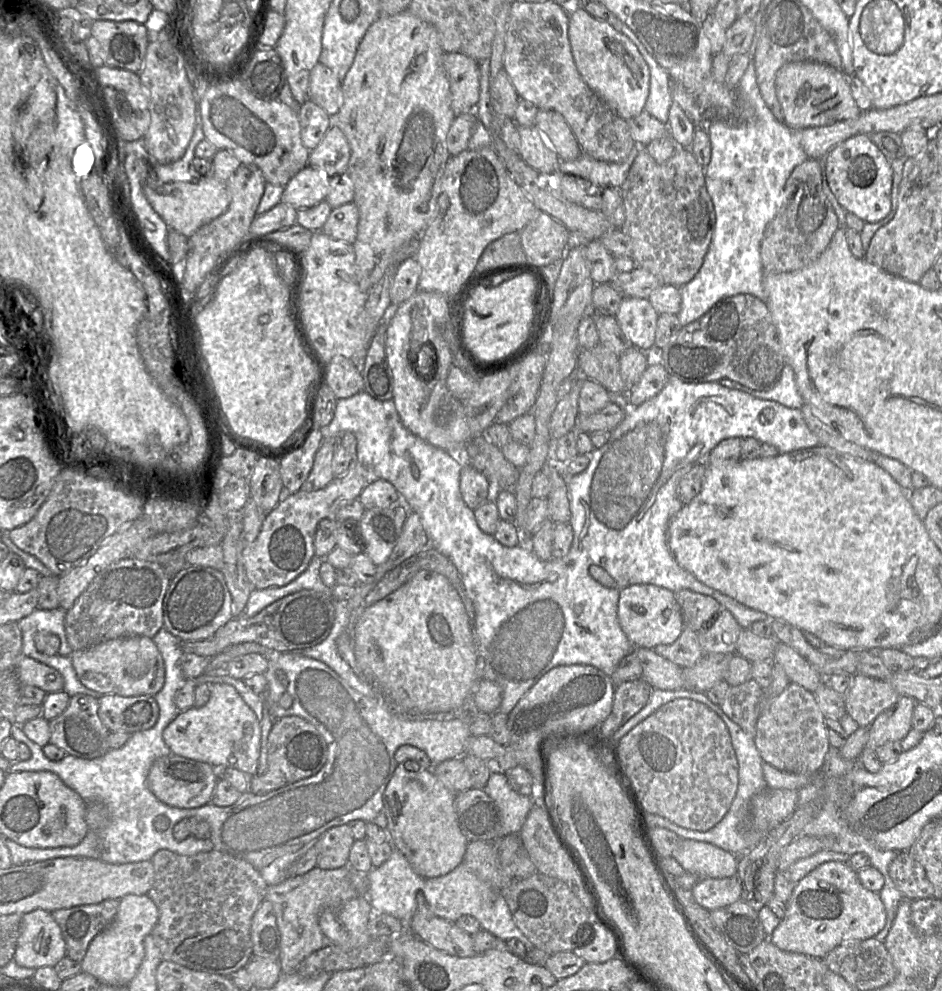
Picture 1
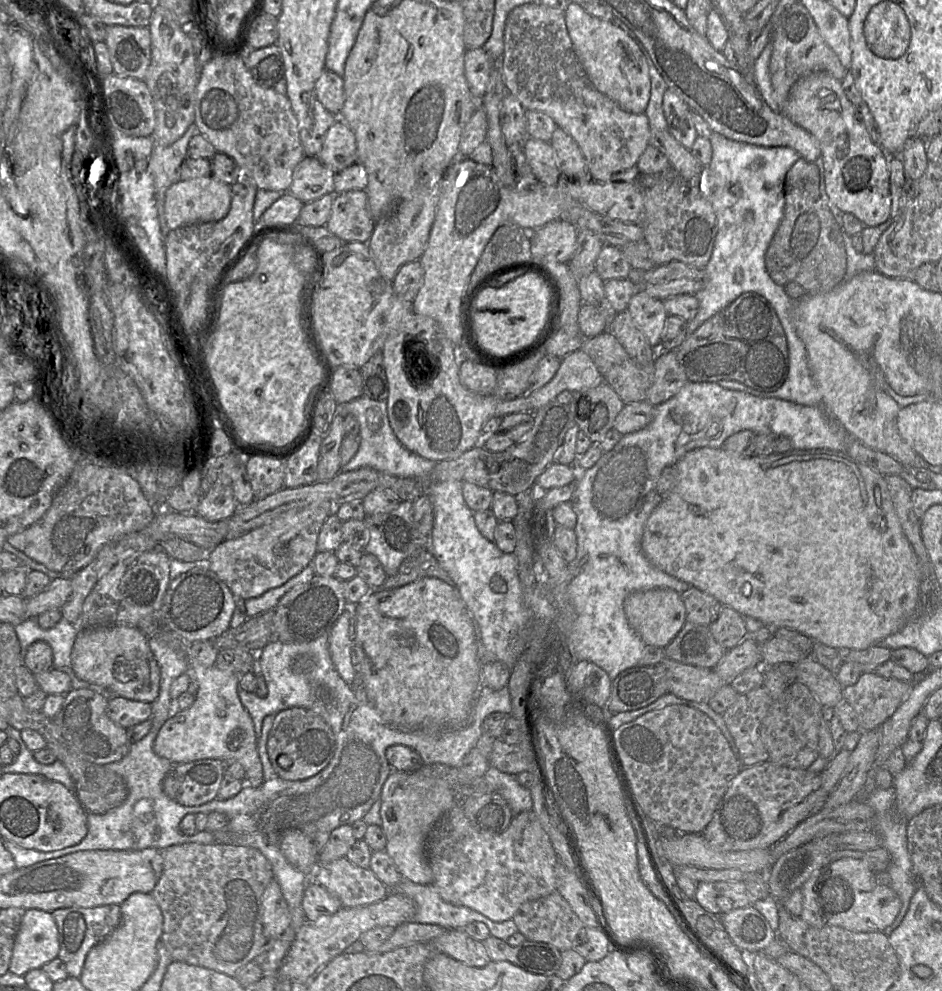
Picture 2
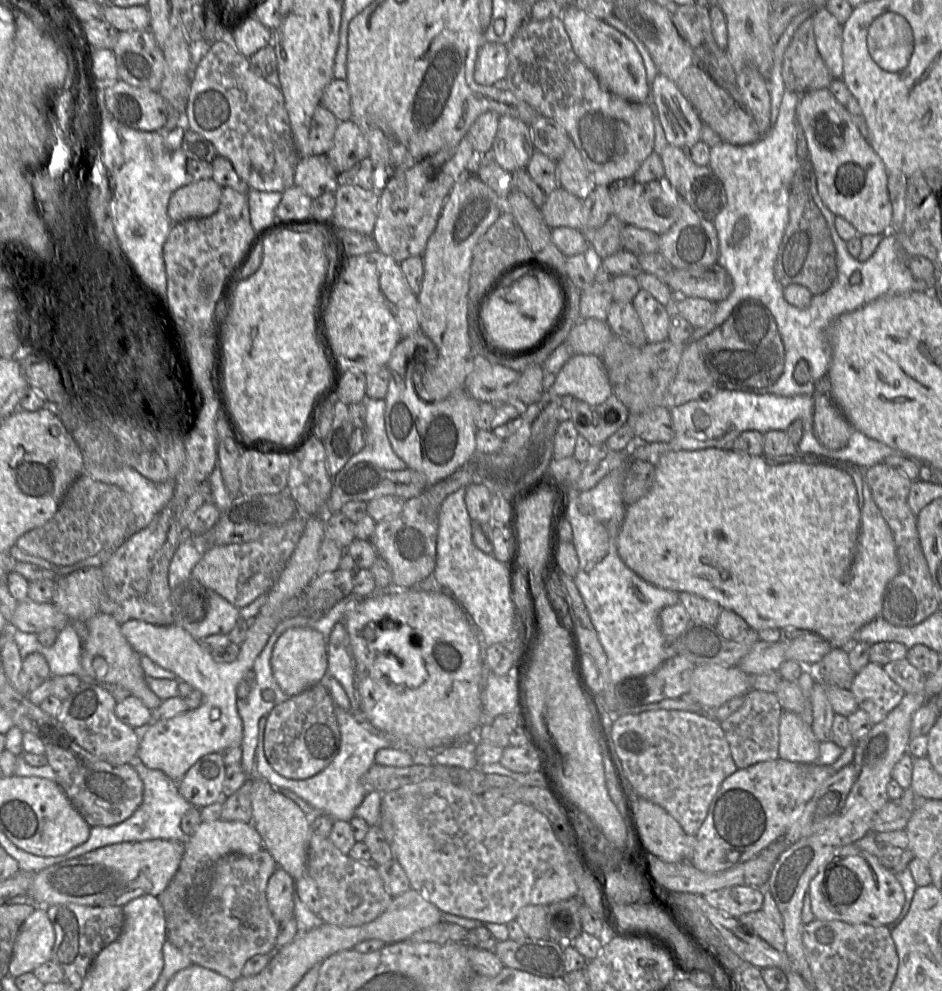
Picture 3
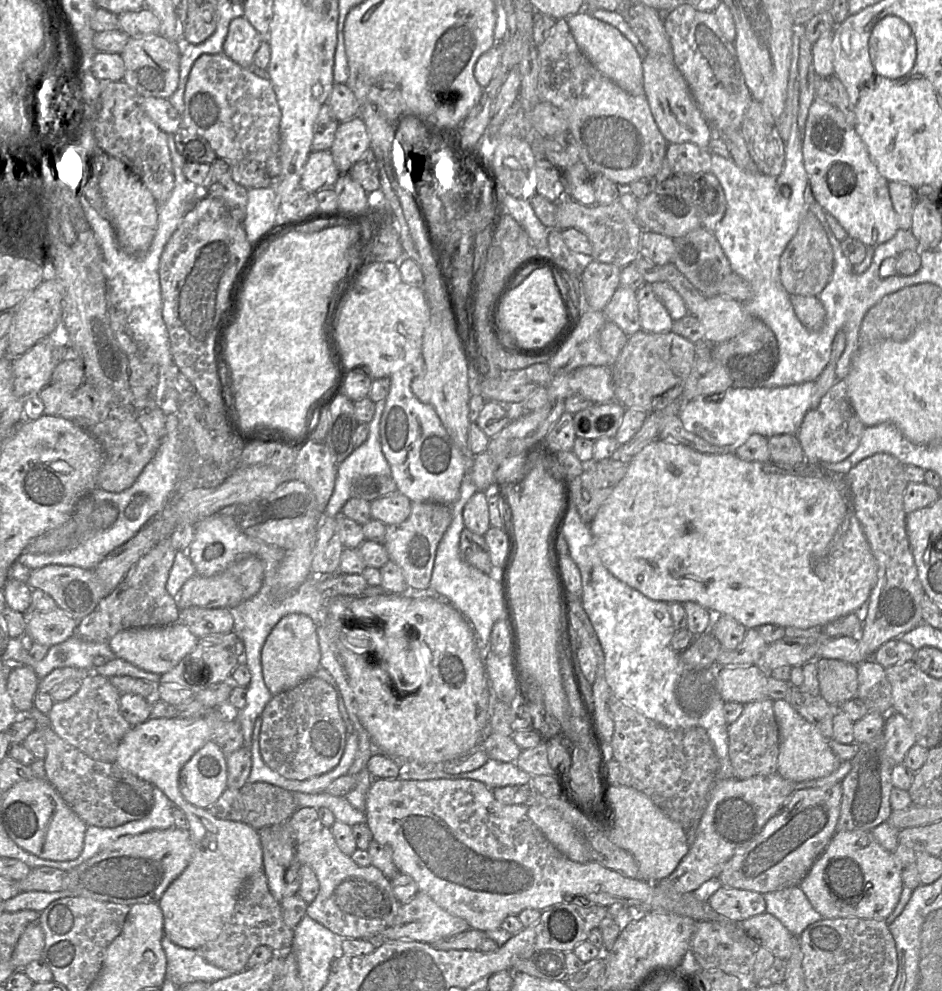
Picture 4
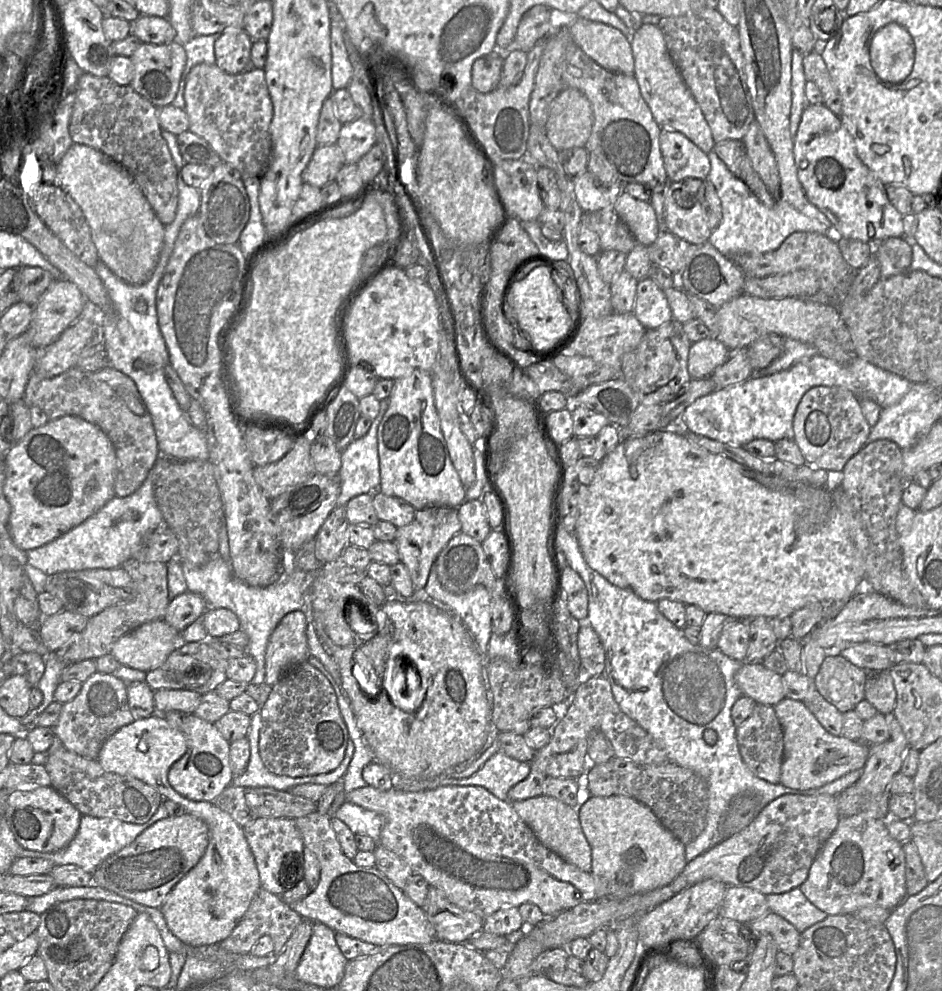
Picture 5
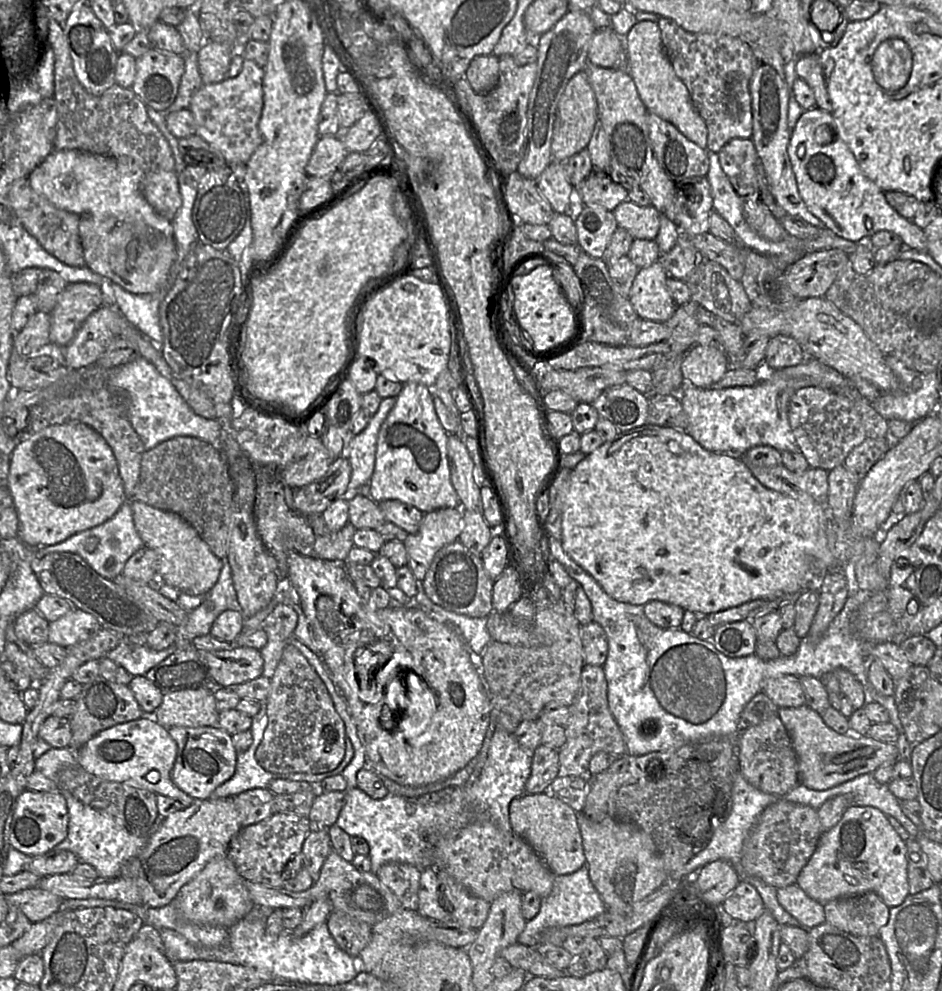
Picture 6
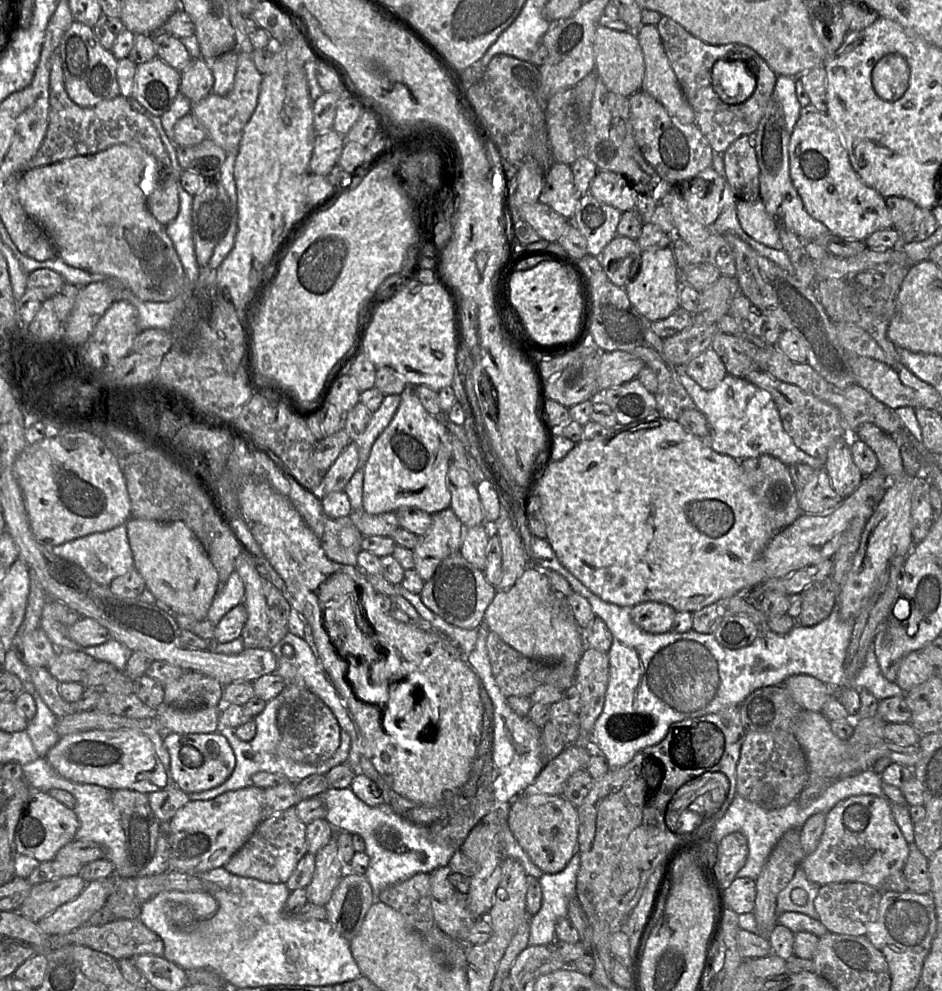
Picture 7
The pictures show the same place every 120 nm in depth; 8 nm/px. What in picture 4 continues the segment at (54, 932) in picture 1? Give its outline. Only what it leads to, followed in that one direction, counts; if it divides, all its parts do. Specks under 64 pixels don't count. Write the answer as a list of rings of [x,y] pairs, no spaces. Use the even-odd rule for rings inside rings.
[[[30,923],[20,936],[10,962],[16,970],[23,970],[29,963],[41,959],[44,949],[44,933],[38,923]]]

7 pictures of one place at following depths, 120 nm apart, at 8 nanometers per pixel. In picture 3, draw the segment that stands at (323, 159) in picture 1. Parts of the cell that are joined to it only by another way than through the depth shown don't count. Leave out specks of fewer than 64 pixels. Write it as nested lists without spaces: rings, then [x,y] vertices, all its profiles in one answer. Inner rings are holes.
[[[351,119],[337,125],[332,147],[327,153],[330,163],[341,176],[369,156],[369,144],[360,127]]]

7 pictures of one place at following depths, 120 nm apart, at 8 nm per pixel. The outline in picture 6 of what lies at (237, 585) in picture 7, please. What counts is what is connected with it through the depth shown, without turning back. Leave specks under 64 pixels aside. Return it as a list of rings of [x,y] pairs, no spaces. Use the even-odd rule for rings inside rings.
[[[227,559],[222,560],[222,569],[215,586],[205,595],[203,603],[187,613],[185,625],[178,628],[179,634],[192,641],[195,637],[210,634],[215,619],[226,610],[238,610],[239,606],[232,571]]]

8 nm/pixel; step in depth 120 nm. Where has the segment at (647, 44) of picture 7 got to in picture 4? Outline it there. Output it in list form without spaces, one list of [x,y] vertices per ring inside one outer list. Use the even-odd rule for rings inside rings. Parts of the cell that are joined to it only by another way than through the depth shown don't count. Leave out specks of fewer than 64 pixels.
[[[648,52],[642,60],[642,68],[644,95],[652,116],[667,143],[689,142],[708,148],[713,129],[702,116],[684,77],[674,62]]]

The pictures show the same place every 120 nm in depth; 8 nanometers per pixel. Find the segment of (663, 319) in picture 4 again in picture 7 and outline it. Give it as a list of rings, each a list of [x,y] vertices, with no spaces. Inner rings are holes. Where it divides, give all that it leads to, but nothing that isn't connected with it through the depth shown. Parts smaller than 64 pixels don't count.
[[[670,247],[655,251],[642,251],[640,270],[637,276],[625,286],[630,303],[650,322],[665,319],[679,306],[679,270]]]

